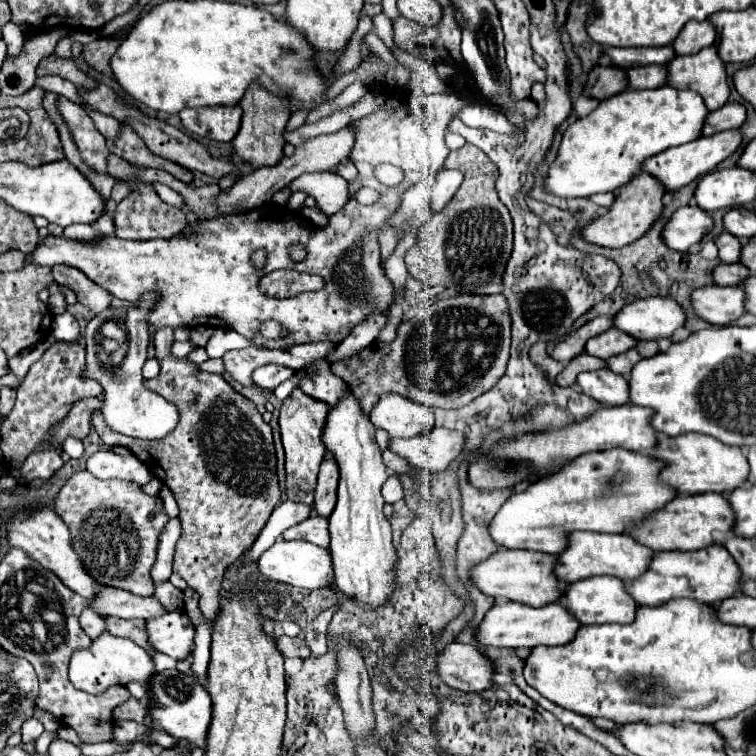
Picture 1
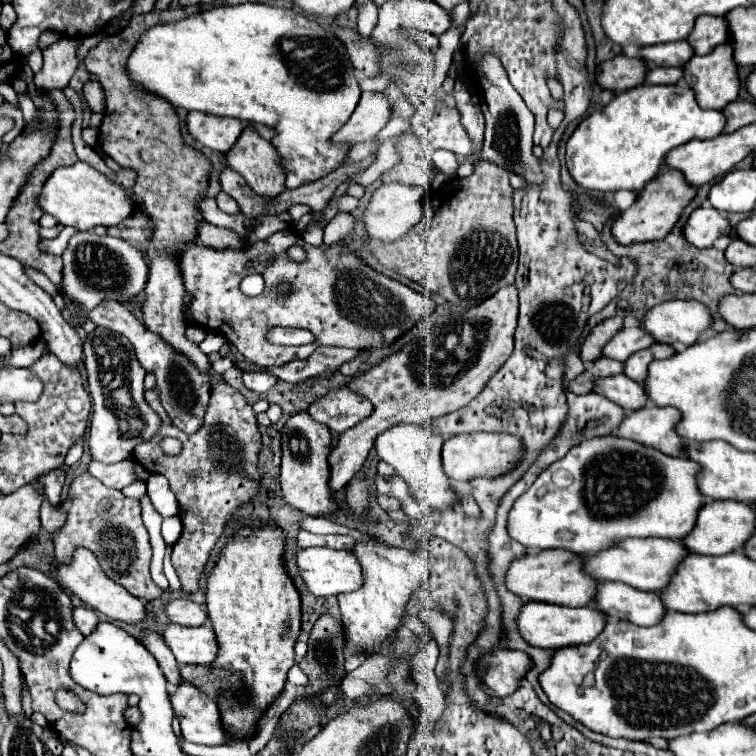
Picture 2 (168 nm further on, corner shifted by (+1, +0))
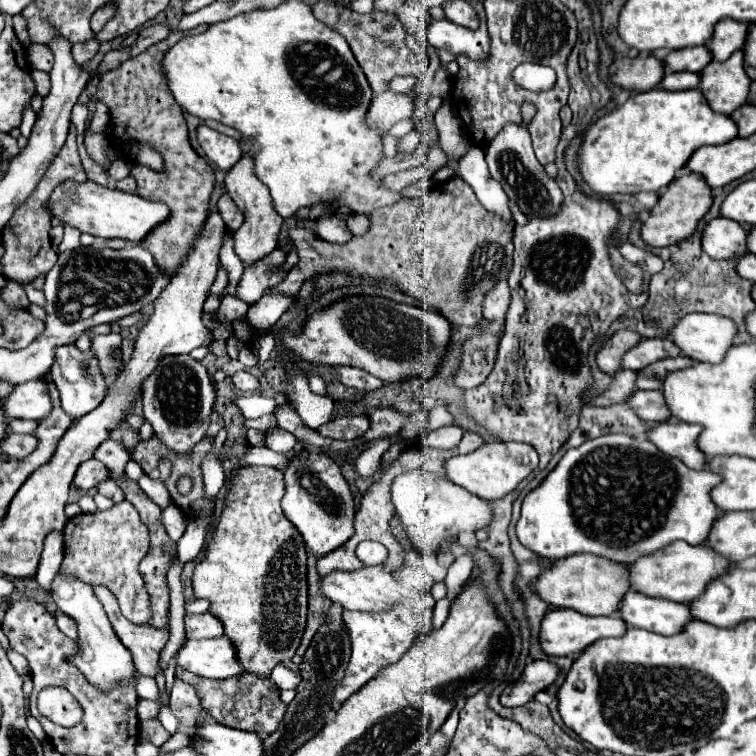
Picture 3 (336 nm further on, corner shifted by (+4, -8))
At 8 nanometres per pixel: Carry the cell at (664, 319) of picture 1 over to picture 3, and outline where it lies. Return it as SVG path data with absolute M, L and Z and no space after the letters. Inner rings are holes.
M688 314L670 330L670 338L680 346L684 356L710 364L720 364L724 360L726 352L734 346L736 334L738 334L736 324L730 318L718 314Z

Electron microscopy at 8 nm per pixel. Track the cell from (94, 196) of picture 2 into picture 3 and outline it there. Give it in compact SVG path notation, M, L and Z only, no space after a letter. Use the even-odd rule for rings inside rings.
M72 180L60 184L50 198L50 210L56 218L62 220L62 224L70 224L80 232L88 232L100 238L122 238L136 244L140 244L156 226L166 222L170 216L170 208L164 202L150 202L138 194L122 192L116 188L112 190L90 180L84 184L76 184Z

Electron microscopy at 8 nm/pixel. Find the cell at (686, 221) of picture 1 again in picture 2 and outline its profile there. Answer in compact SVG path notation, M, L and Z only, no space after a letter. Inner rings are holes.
M701 206L691 212L683 226L683 236L689 244L699 248L709 248L719 236L729 234L731 226L727 216L711 206Z

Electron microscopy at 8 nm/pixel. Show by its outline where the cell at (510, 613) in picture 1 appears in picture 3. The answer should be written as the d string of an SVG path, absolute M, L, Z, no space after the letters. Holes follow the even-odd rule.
M554 608L550 610L544 620L542 620L542 630L540 630L540 646L544 652L552 656L578 656L580 652L586 650L586 646L594 644L600 638L608 636L622 636L626 634L628 624L622 620L622 616L586 616L576 610L566 610L566 608Z

